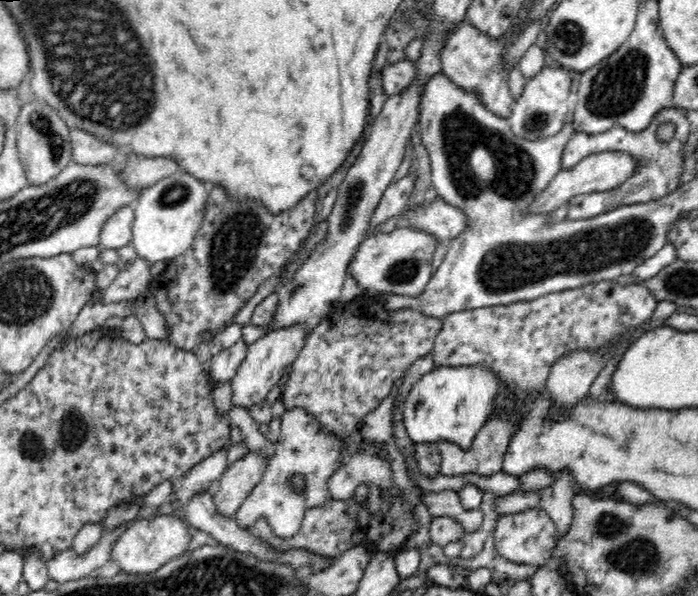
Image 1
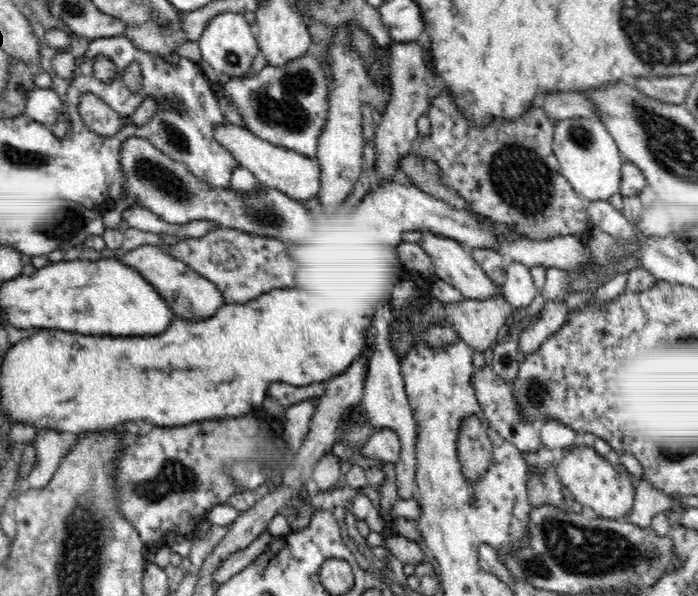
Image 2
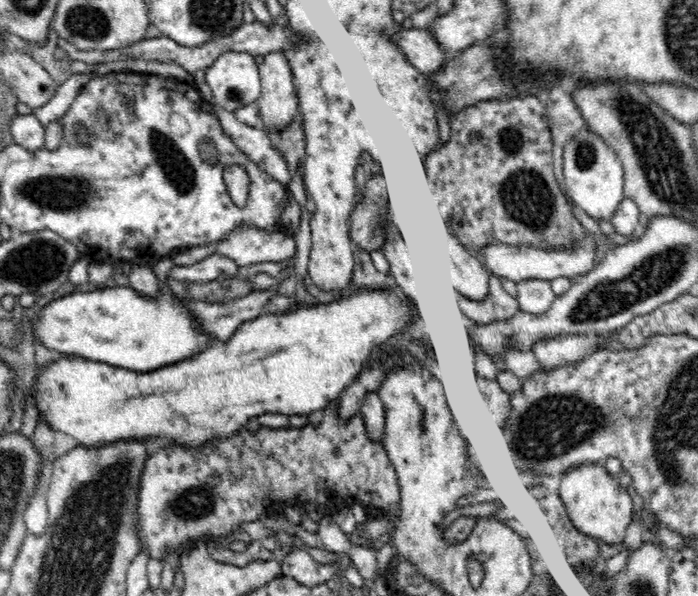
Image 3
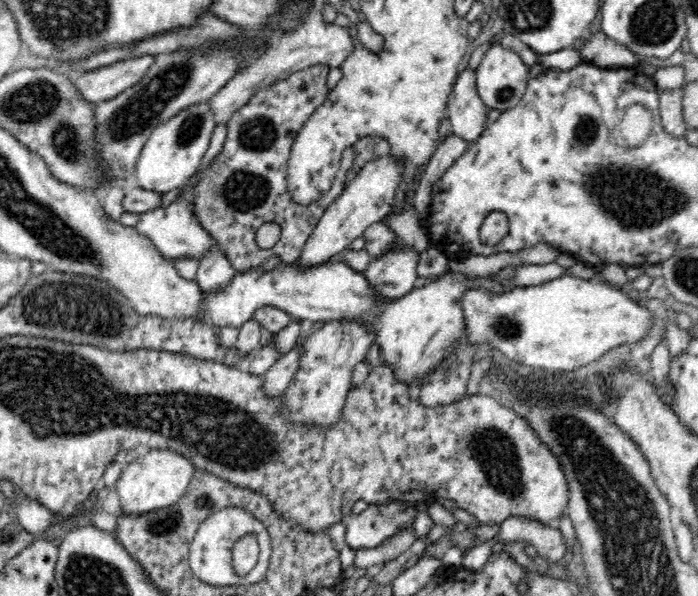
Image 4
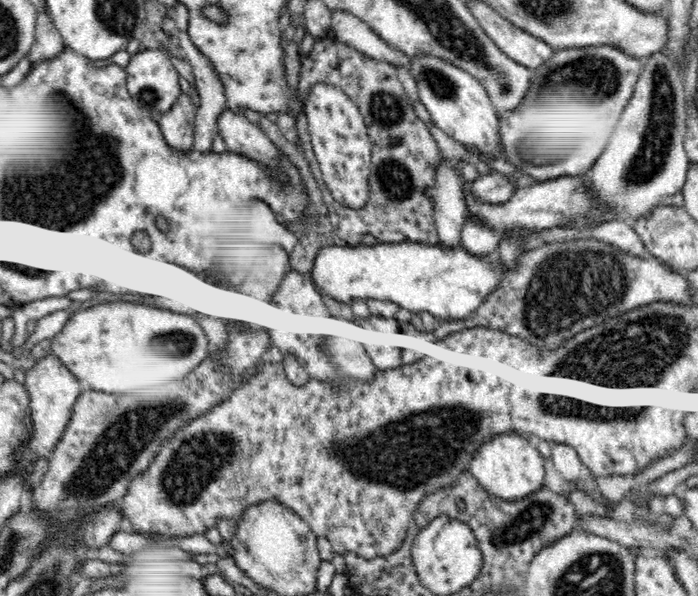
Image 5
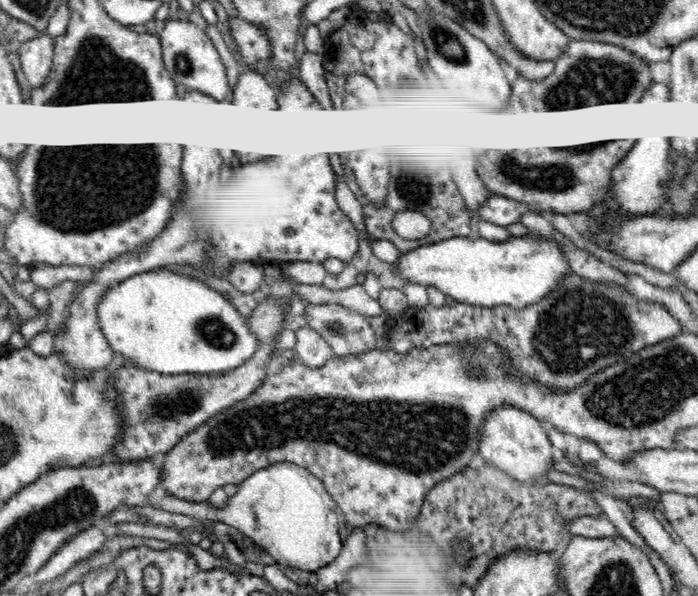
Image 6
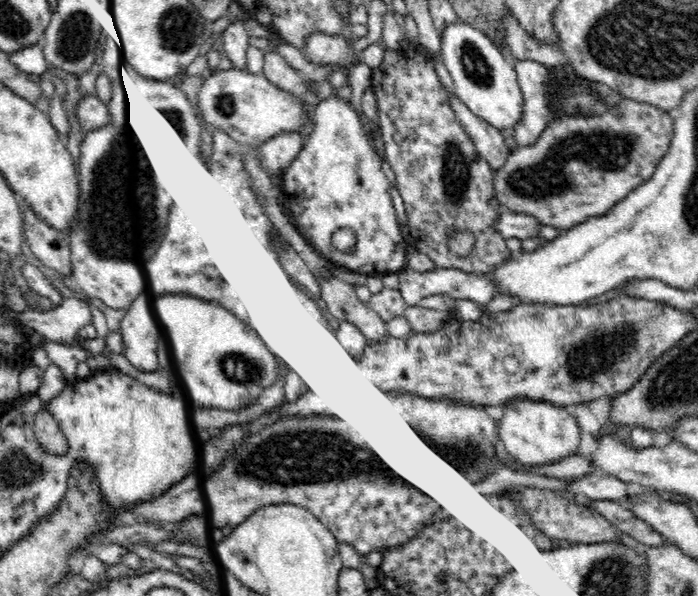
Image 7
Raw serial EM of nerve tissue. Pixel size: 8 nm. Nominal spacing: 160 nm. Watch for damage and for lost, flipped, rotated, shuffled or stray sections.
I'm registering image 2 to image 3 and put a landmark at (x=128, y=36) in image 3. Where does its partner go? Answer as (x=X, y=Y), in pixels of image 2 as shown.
(x=127, y=5)

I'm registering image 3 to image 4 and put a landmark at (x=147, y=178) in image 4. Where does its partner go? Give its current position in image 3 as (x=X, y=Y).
(x=603, y=192)

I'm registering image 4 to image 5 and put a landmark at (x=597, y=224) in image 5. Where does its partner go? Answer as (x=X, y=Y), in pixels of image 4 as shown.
(x=63, y=254)

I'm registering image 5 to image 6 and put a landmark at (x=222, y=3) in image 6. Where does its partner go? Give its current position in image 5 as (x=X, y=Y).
(x=187, y=33)

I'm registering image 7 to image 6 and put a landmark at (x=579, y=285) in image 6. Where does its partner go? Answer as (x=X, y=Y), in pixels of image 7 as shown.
(x=625, y=285)

